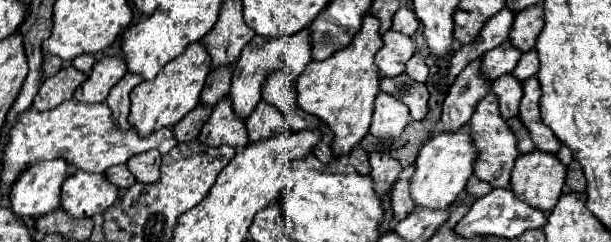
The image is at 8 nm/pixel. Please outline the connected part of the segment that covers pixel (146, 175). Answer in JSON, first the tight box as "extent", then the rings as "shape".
{"extent":[127,150,161,184],"shape":[[[157,150],[137,154],[127,162],[129,172],[135,176],[137,182],[143,182],[143,184],[153,184],[155,180],[159,180],[159,174],[161,174],[159,166],[161,166],[161,154]]]}

